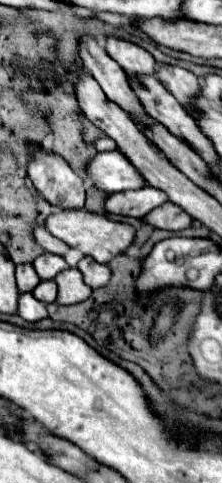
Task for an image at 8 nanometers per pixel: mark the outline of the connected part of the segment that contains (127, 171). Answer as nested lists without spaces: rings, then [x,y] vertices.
[[[119,151],[97,153],[85,163],[85,171],[93,185],[103,193],[117,193],[145,187],[137,169]]]

